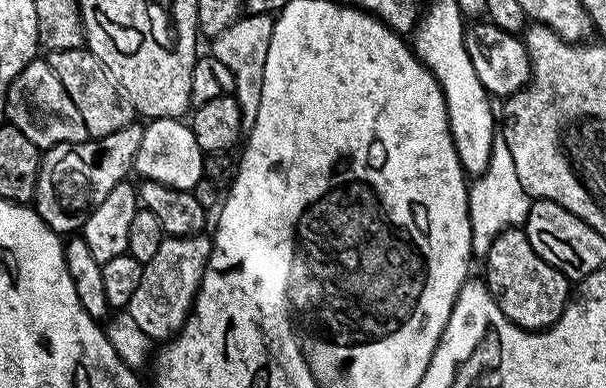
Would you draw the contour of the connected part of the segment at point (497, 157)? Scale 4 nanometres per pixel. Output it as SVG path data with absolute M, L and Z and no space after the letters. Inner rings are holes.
M495 138L492 155L482 175L469 184L468 213L472 229L472 252L475 256L484 257L492 249L492 241L509 227L522 227L528 217L532 196L520 185L516 177L516 164L512 162L512 153L508 150L506 140Z

